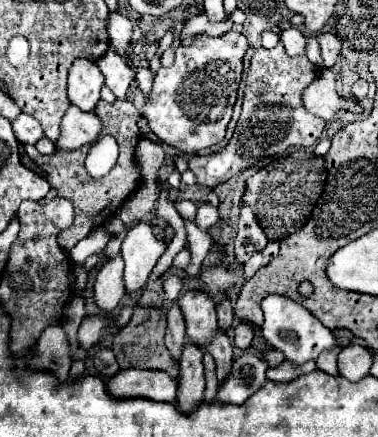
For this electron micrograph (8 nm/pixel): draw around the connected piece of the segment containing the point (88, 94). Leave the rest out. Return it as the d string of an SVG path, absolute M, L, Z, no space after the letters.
M76 59L68 71L68 99L82 111L92 111L100 101L102 71L90 59Z

